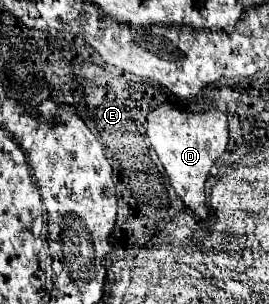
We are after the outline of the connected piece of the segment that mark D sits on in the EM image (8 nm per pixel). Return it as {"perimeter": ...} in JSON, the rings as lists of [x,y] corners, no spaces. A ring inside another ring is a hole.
{"perimeter":[[[167,103],[157,105],[147,115],[147,137],[151,139],[151,145],[165,167],[169,183],[177,191],[181,201],[199,219],[207,219],[209,209],[205,205],[205,181],[209,177],[209,169],[225,153],[229,141],[225,113],[217,109],[205,113],[191,113],[191,111],[181,111],[177,107],[169,107]]]}

